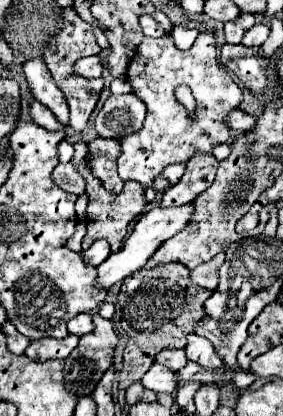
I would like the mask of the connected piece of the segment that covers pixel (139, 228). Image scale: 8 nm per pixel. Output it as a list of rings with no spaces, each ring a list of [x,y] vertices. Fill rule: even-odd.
[[[154,205],[148,213],[142,215],[142,219],[136,223],[132,235],[126,239],[126,245],[118,251],[118,253],[112,253],[102,265],[96,267],[98,275],[96,275],[96,287],[98,289],[110,289],[112,285],[116,285],[118,281],[124,281],[128,275],[132,275],[134,271],[142,269],[148,259],[152,257],[152,253],[156,253],[156,249],[170,237],[174,237],[176,233],[180,233],[184,229],[184,225],[188,225],[190,217],[194,215],[194,205],[180,205],[180,207],[160,207],[160,205]]]

